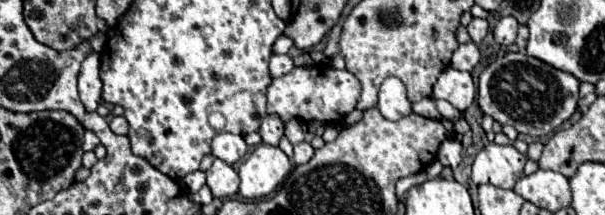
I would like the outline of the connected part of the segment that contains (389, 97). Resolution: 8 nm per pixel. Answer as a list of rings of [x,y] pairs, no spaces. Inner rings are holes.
[[[387,77],[381,85],[381,91],[379,91],[379,103],[377,103],[377,109],[381,111],[381,115],[389,121],[397,121],[405,115],[411,115],[413,109],[411,109],[411,101],[407,99],[407,93],[405,93],[405,87],[399,79],[395,77]]]

